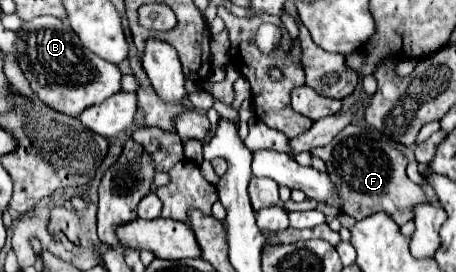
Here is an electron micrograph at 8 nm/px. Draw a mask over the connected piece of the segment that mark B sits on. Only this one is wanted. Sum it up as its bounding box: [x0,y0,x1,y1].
[17,16,121,116]

